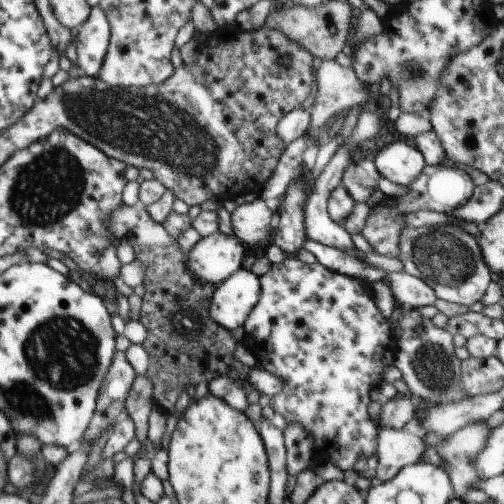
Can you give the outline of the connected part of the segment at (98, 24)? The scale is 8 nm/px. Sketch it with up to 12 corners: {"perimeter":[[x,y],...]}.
{"perimeter":[[99,6],[76,36],[77,65],[98,77],[111,36]]}

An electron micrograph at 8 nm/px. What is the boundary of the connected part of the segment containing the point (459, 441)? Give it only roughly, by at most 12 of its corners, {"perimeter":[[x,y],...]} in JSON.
{"perimeter":[[473,423],[435,448],[445,461],[455,498],[480,478],[471,460],[489,438]]}

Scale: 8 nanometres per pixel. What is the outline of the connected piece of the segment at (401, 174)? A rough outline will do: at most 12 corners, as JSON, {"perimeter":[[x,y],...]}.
{"perimeter":[[396,140],[374,163],[378,173],[409,186],[427,166],[422,154]]}

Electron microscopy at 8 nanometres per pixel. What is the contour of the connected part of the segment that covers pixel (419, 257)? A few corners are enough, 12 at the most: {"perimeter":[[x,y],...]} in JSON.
{"perimeter":[[455,225],[407,227],[403,271],[470,307],[495,278]]}

